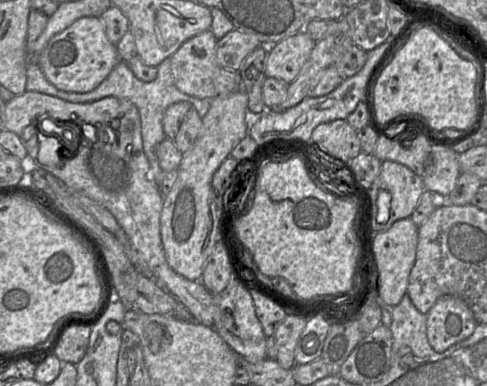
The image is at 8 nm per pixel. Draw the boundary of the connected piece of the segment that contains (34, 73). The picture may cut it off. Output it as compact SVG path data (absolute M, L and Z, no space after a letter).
M171 57L166 58L158 66L158 75L151 82L143 82L139 80L134 73L128 68L125 61L120 61L110 72L108 77L94 90L87 93L66 92L56 88L45 77L38 63L28 63L26 67L26 91L36 91L72 103L89 103L105 97L116 97L130 101L136 106L140 115L141 136L143 142L143 150L149 161L151 177L154 179L158 187L163 178L163 170L159 166L157 158L157 146L166 138L163 131L162 119L166 109L178 102L190 103L197 111L198 115L203 119L210 108L211 99L199 99L182 93L175 86L171 71Z

